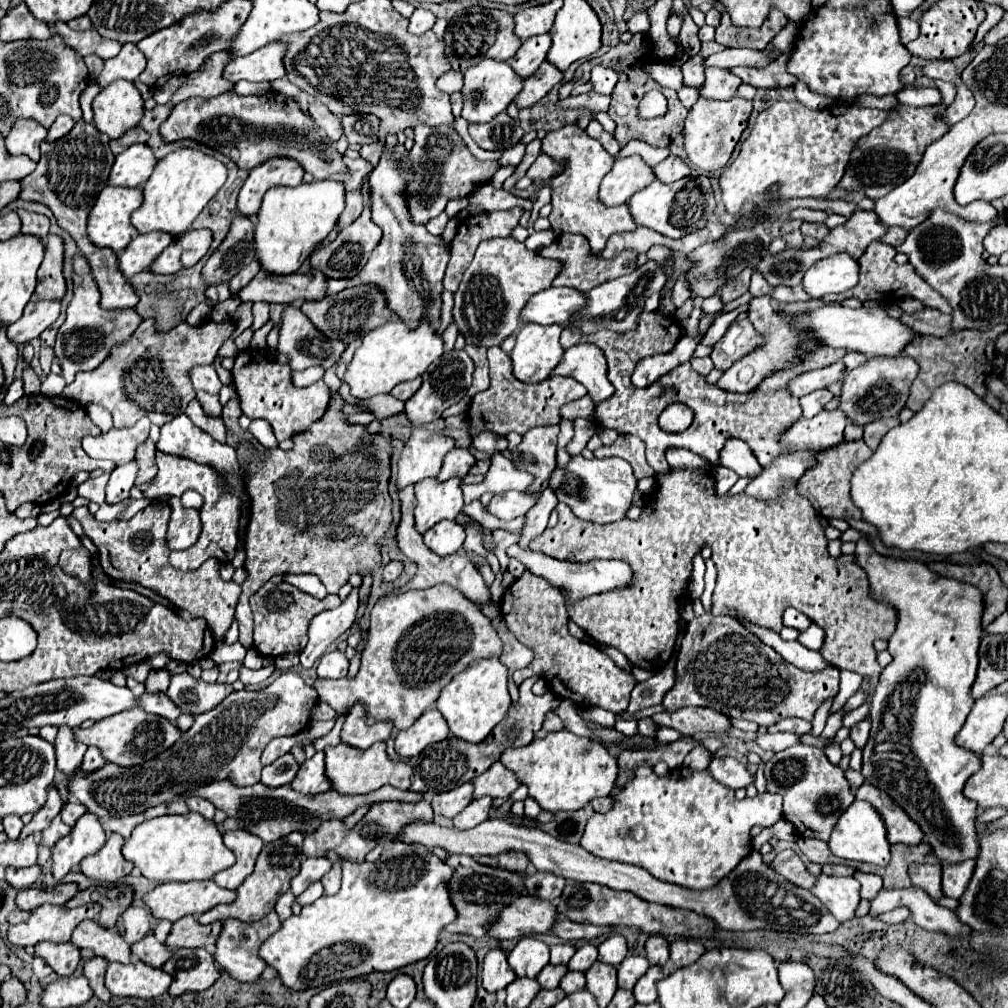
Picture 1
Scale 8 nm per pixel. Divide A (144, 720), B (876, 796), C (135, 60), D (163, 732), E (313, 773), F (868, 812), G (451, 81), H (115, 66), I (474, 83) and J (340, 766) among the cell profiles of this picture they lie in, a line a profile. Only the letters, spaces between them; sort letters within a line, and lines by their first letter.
A D
B
C H
E
F
G
I
J

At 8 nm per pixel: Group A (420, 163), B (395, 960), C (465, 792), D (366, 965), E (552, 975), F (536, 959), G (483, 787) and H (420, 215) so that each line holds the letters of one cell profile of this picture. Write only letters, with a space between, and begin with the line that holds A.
A H
B D
C
E
F
G

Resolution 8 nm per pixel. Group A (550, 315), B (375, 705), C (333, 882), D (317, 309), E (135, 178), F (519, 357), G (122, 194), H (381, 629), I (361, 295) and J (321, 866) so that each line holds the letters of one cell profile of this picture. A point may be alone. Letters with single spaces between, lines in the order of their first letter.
A
B H
C
D I
E
F
G
J

